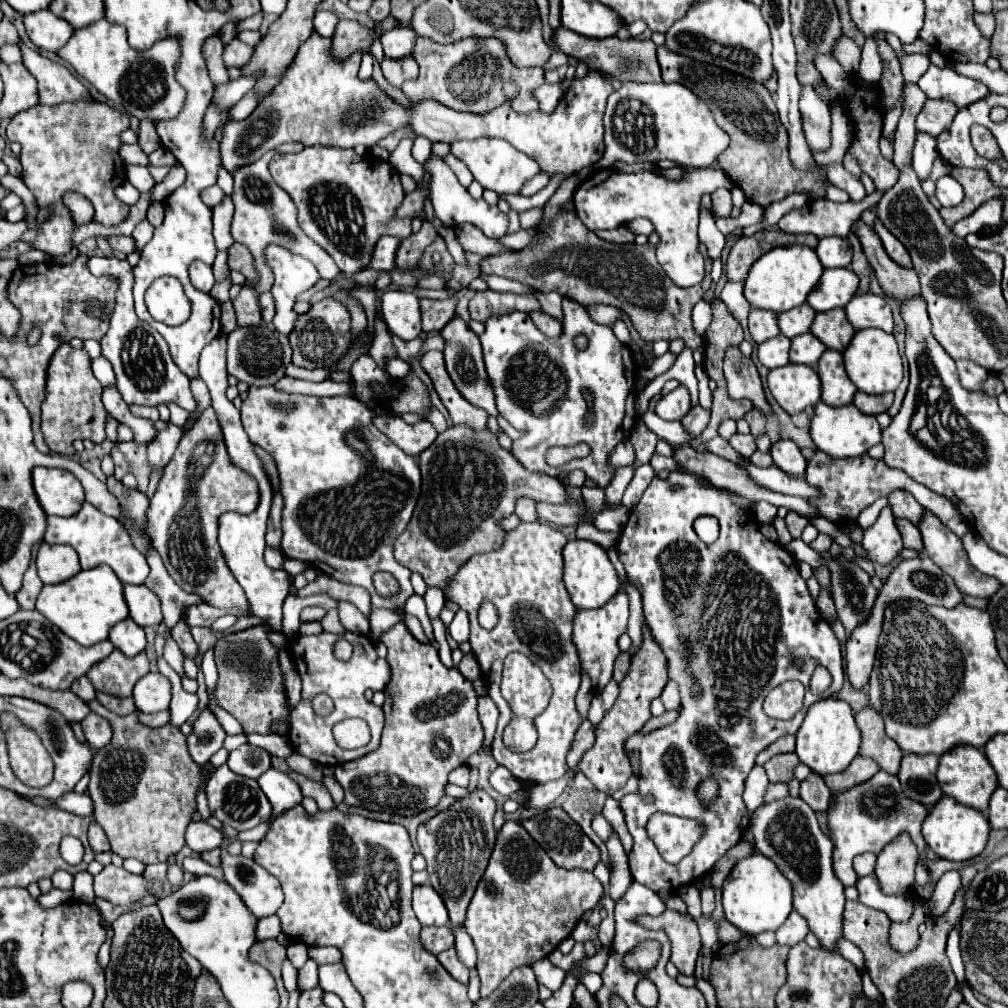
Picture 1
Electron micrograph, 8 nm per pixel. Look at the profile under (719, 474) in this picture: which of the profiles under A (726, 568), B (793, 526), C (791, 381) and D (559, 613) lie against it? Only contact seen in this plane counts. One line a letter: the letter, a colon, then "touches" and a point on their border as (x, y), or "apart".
A: touches (696, 473)
B: touches (799, 514)
C: apart
D: apart

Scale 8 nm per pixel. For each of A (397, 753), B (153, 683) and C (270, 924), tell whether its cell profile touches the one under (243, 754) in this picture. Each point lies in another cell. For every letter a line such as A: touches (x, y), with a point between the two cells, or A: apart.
A: apart
B: apart
C: apart

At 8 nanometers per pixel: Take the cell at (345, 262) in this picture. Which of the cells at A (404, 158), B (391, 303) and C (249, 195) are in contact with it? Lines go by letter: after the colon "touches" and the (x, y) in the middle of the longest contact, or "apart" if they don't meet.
A: touches (393, 167)
B: apart
C: touches (296, 207)

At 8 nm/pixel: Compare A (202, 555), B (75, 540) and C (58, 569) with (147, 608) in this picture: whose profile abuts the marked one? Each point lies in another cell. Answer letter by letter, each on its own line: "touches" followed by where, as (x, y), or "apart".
A: apart
B: touches (133, 584)
C: apart

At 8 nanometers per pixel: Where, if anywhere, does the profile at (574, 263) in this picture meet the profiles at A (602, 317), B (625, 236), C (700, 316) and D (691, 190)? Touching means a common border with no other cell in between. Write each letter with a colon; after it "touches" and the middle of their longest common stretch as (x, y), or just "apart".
A: touches (607, 305)
B: touches (611, 241)
C: touches (692, 320)
D: touches (669, 277)

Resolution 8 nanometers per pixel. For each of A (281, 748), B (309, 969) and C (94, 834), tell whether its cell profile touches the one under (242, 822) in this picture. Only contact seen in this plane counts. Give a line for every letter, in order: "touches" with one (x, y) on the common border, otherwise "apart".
A: apart
B: apart
C: apart

